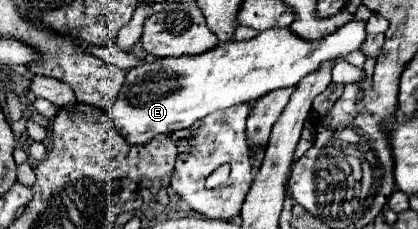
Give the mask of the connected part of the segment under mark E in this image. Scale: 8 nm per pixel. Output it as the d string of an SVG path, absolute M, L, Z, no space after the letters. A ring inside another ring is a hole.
M350 21L322 41L304 41L290 29L268 29L250 41L218 43L212 51L194 57L148 57L126 75L126 83L110 107L112 127L130 145L144 145L160 133L192 127L206 115L238 103L250 103L262 95L296 85L304 75L318 69L322 61L344 57L366 39L364 21ZM158 79L176 79L174 87L160 87Z

